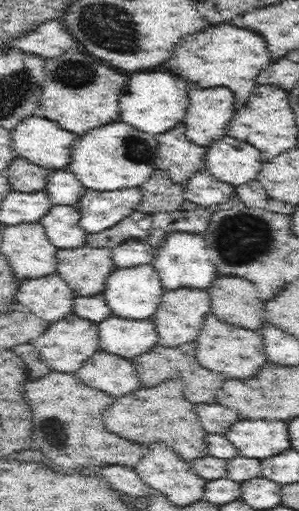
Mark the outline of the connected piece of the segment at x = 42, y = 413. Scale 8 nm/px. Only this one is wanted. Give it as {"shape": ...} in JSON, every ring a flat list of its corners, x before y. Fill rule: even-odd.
{"shape":[[51,371,50,376,40,378,36,382,28,382,26,384,26,396,32,402,34,408,34,442,38,444,38,448,48,456,50,462,62,466,62,468,86,468,92,464,92,468,102,468,102,466,110,466,110,464,118,464,120,468,134,468,146,454,146,448,140,448,134,442,126,442,124,438,116,436,114,432,110,432,104,422,102,416,108,410,108,406,114,404,114,398,111,394,104,391,96,390,87,384,84,384,75,373,63,373,60,371]]}

